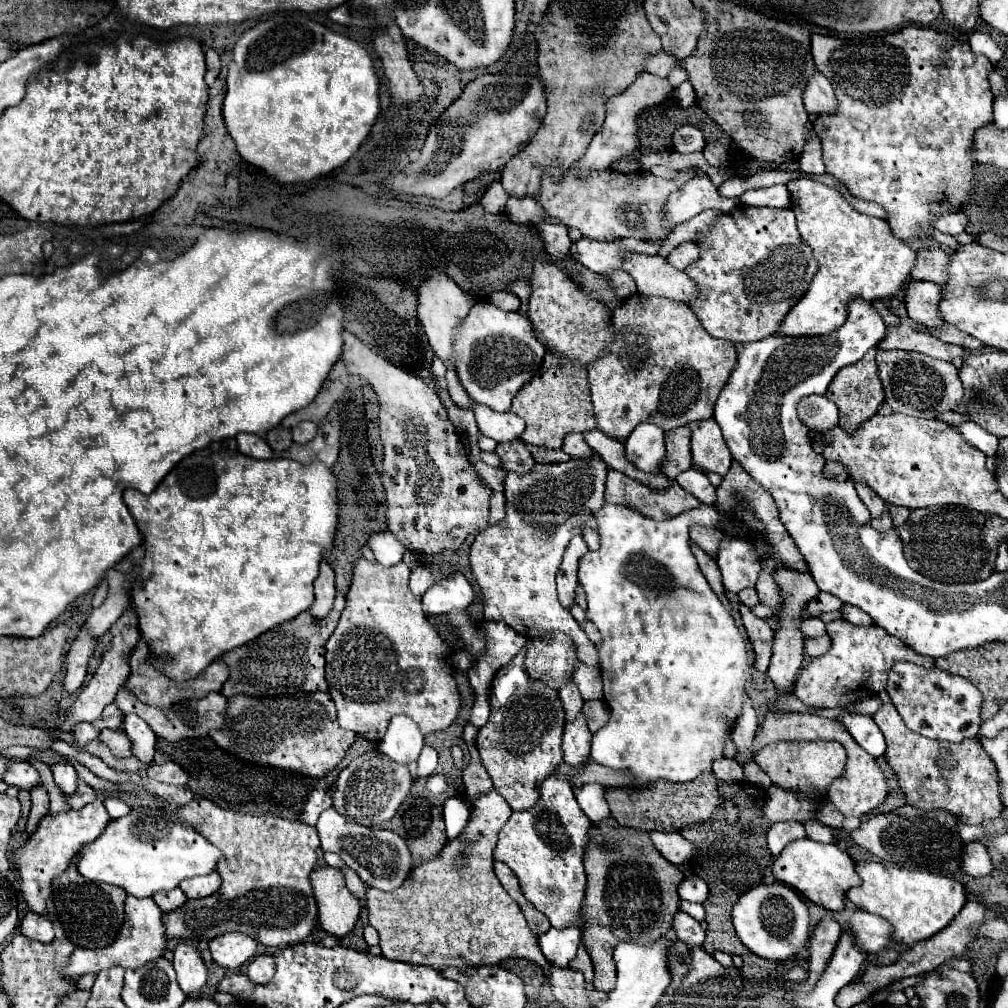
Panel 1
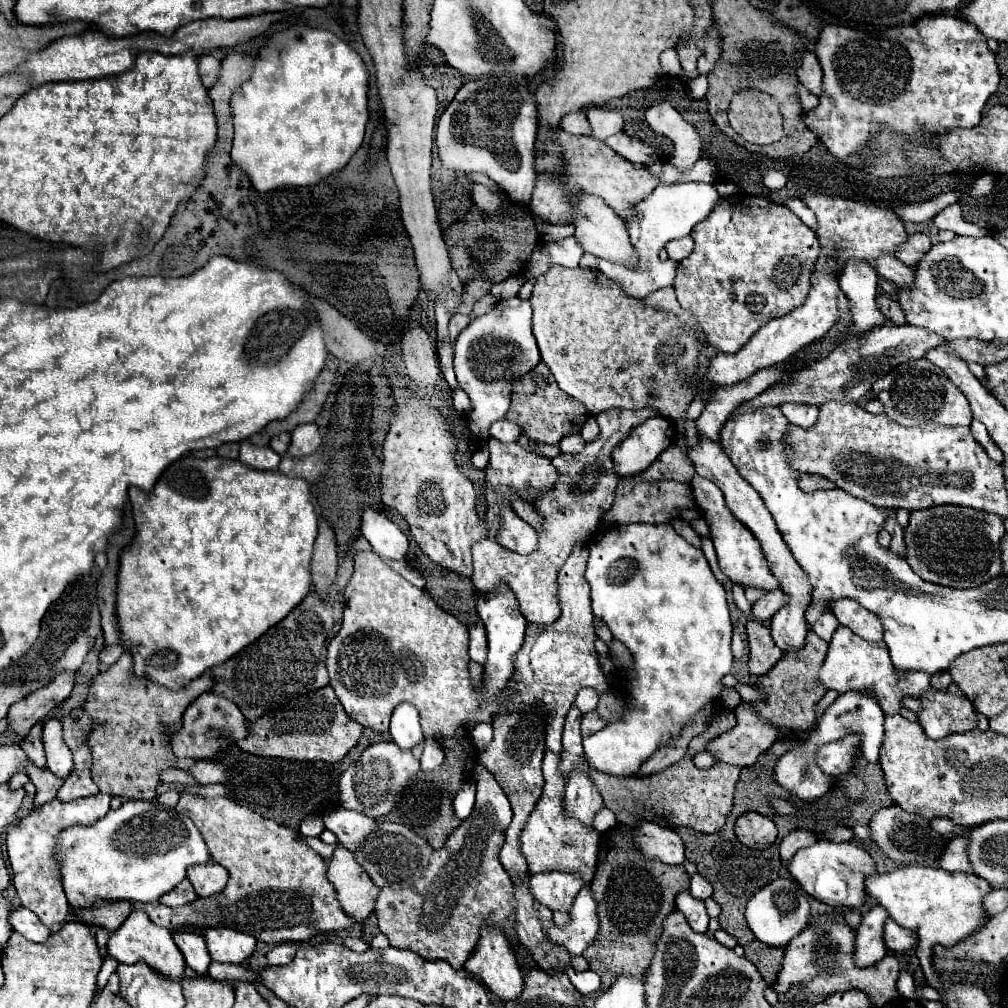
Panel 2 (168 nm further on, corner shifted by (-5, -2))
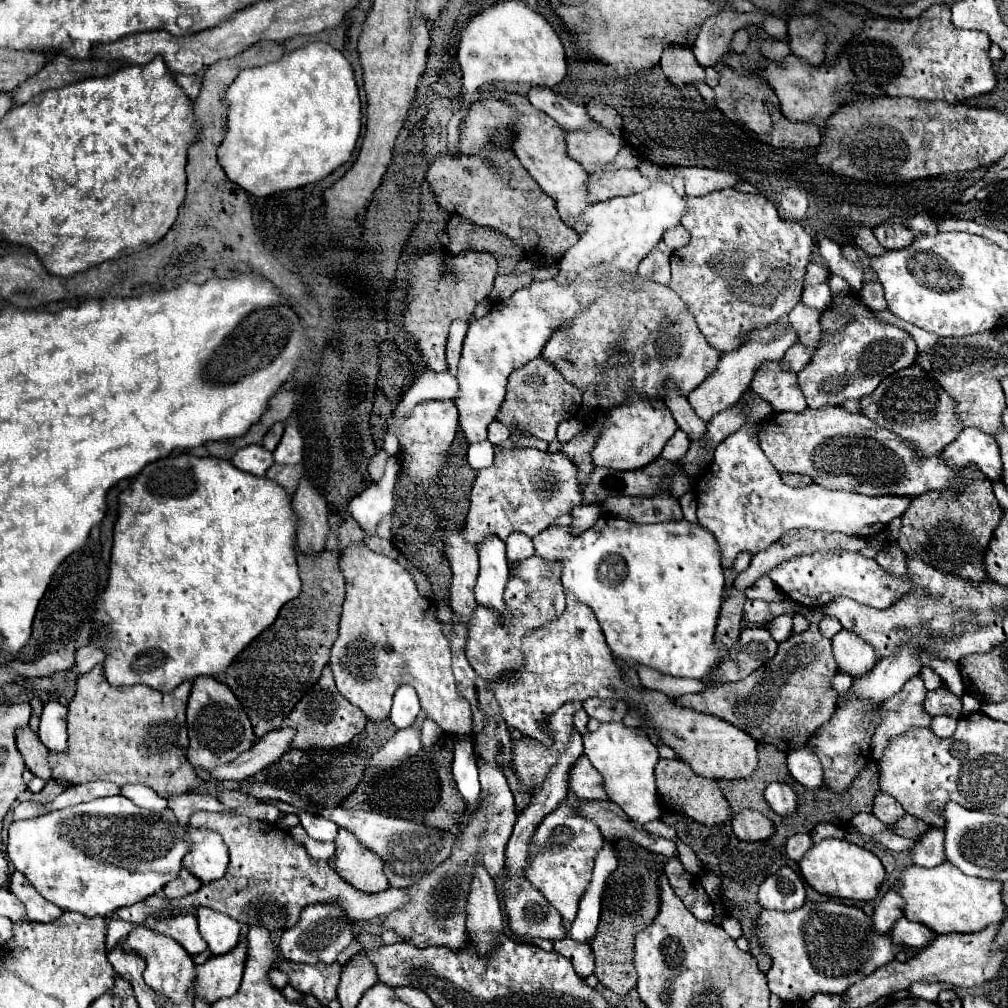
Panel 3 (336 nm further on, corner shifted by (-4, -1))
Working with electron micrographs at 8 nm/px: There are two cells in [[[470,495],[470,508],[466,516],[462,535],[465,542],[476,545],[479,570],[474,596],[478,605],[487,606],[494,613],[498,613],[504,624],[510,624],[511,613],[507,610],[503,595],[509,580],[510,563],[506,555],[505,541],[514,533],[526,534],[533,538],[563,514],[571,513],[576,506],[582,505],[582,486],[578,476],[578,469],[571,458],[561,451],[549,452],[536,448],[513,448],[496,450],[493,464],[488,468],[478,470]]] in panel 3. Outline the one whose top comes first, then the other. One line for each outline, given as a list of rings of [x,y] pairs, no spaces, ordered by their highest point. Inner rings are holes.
[[[536,448],[496,450],[493,464],[478,470],[470,495],[470,508],[462,535],[465,542],[478,545],[492,535],[506,541],[514,533],[533,538],[563,514],[582,505],[582,486],[578,469],[571,458],[561,451],[549,452]]]
[[[492,535],[479,542],[476,548],[479,562],[477,583],[474,588],[476,602],[498,613],[504,624],[510,624],[511,613],[503,601],[510,569],[505,541]]]

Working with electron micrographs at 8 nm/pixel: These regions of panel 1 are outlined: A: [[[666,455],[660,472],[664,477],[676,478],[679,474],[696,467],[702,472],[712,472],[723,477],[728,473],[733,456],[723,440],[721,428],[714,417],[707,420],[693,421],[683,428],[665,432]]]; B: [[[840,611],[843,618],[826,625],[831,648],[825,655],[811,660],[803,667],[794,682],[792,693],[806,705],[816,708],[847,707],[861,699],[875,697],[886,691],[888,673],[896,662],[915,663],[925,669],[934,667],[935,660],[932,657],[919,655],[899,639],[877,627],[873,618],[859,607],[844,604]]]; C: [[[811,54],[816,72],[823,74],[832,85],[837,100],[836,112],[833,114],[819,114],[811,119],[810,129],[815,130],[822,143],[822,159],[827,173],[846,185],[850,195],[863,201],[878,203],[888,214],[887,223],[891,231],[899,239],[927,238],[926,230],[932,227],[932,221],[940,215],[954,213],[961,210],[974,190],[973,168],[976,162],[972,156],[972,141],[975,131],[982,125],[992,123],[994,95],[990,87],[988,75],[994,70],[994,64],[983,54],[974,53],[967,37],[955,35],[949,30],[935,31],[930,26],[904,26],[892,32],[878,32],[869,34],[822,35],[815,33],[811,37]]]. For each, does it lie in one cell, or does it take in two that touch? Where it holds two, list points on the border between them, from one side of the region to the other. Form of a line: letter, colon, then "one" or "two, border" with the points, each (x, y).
A: two, border (688, 426), (687, 428), (690, 431), (689, 446), (691, 459), (695, 466)
B: two, border (841, 618), (855, 625), (866, 626), (873, 624)
C: one

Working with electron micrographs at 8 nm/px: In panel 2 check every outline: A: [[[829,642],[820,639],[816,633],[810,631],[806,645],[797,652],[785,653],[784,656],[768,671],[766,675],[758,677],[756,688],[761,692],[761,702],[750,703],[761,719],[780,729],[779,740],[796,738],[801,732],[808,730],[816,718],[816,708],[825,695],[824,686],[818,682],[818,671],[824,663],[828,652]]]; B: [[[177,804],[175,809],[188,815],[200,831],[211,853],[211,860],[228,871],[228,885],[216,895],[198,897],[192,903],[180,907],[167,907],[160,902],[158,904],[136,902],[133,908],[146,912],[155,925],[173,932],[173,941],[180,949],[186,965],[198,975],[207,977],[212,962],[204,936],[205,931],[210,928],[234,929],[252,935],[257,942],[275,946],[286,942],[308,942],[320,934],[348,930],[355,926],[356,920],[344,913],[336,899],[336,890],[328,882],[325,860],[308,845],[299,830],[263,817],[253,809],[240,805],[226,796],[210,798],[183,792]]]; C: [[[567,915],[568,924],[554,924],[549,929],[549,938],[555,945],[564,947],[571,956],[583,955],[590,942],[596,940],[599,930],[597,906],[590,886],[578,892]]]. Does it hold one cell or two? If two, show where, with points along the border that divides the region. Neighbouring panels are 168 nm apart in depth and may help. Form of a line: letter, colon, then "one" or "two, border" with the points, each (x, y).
A: one
B: two, border (173, 932), (182, 930), (203, 935)
C: one

